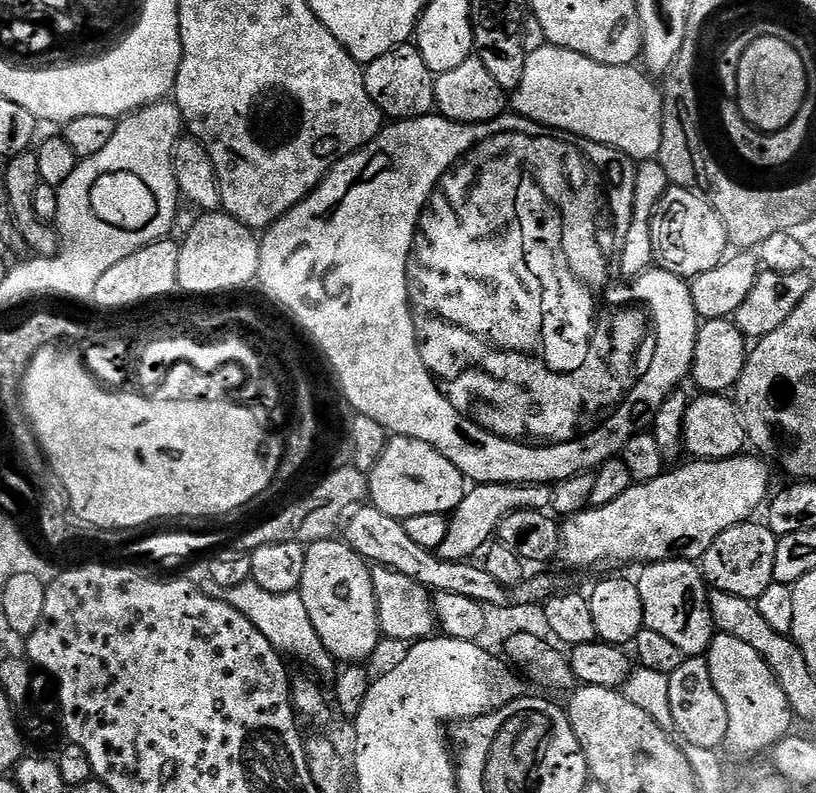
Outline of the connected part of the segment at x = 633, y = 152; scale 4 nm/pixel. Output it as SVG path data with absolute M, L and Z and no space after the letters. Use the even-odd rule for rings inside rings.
M545 46L527 53L522 82L510 104L525 121L605 144L633 161L643 162L658 156L662 142L664 97L651 82L639 67L606 66L565 48Z

